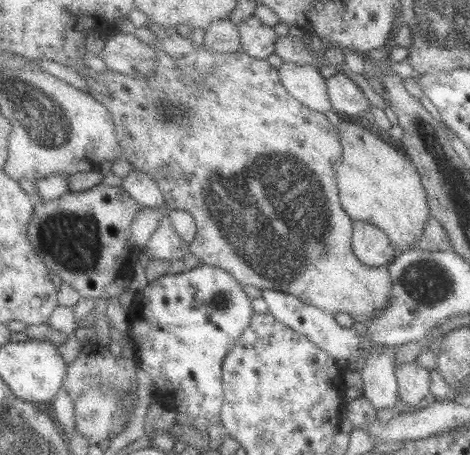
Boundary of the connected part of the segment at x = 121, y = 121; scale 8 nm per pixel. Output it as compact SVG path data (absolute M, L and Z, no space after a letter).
M153 23L151 30L158 37L155 49L159 51L159 71L153 72L147 78L133 77L113 70L93 72L93 76L84 77L83 75L83 78L91 87L91 94L107 105L114 114L119 139L123 143L123 153L127 153L126 161L133 163L133 170L145 171L155 177L155 181L162 187L171 210L184 210L196 218L200 229L199 236L191 245L192 253L198 256L201 262L207 262L208 265L215 265L231 272L244 286L255 285L261 289L287 291L300 297L305 303L319 306L335 315L339 313L352 315L357 324L375 319L383 308L391 304L391 298L395 296L395 279L389 267L366 265L354 251L356 222L342 204L338 185L338 165L346 151L338 125L331 123L325 112L320 112L299 101L299 98L295 97L283 83L280 69L268 59L253 57L244 49L235 53L221 53L210 50L206 45L197 48L191 36L185 38L179 34L177 26L167 27Z

